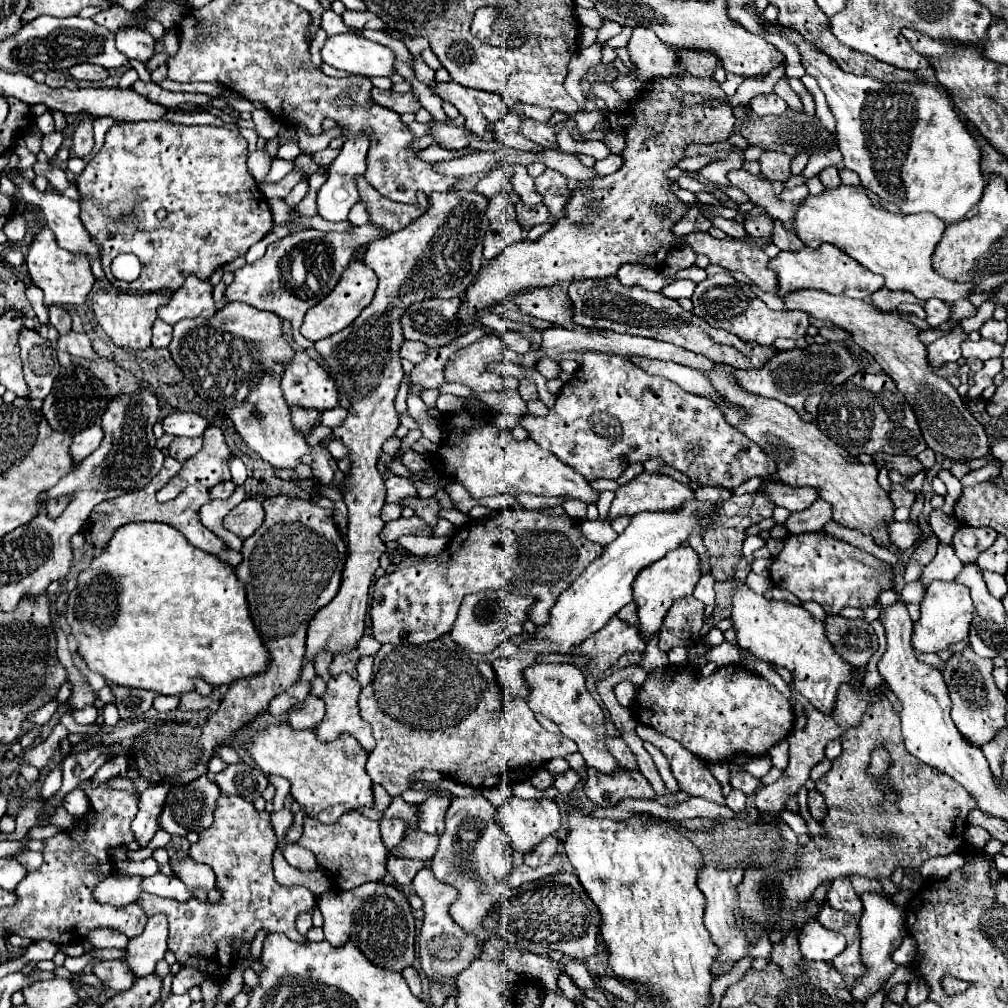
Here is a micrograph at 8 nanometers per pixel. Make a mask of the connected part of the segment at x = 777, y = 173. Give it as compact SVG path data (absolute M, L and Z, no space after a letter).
M766 151L760 159L760 169L762 169L762 175L766 179L772 179L772 181L780 181L780 183L786 183L790 179L790 163L792 159L784 153L776 153L776 151Z

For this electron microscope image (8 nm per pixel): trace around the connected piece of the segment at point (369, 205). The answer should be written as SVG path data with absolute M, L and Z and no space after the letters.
M364 175L356 177L356 187L360 193L358 201L370 213L370 223L388 231L388 233L402 229L404 225L412 223L416 217L420 217L424 213L424 193L418 193L418 205L408 205L408 203L396 203L388 197L382 197L364 179Z

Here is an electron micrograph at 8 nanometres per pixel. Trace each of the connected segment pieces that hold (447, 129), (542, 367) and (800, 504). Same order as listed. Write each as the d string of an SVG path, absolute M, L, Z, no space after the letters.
M434 123L430 129L430 137L446 149L464 149L468 147L468 133L464 127L456 125L444 125L444 123Z
M542 359L536 369L538 369L546 379L558 379L560 373L562 373L560 365L558 365L554 359Z
M768 483L766 495L768 499L774 499L776 505L786 507L792 513L804 511L820 497L820 493L814 487L788 487L782 483Z

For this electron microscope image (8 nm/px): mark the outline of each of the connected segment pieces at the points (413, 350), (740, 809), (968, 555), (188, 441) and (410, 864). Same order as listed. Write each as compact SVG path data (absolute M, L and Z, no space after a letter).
M406 339L402 343L402 347L400 347L400 357L408 359L408 361L412 361L416 365L416 363L424 361L424 357L426 357L426 345L420 343L420 341L408 341Z
M732 789L730 795L726 797L726 805L728 805L736 815L740 815L740 813L744 813L744 809L746 809L746 795L744 795L742 791L738 791L738 789Z
M962 525L952 541L952 547L956 551L956 555L964 561L964 563L974 563L976 557L990 547L996 541L996 531L992 531L990 527L968 527Z
M176 437L170 447L168 453L178 459L180 463L184 463L186 459L190 459L192 455L196 455L202 449L202 437Z
M390 855L388 863L386 863L390 879L394 879L394 883L398 883L402 887L408 887L412 883L414 875L422 867L424 867L424 863L420 863L418 859L396 859L394 855Z

